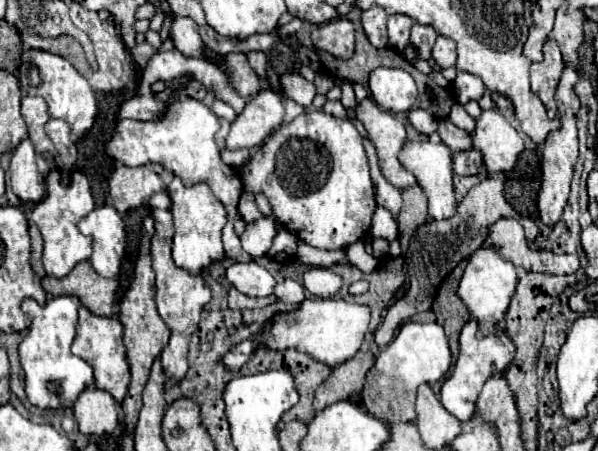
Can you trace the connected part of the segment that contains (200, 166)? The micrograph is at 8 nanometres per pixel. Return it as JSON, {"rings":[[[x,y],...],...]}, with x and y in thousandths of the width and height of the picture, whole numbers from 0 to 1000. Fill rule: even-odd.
{"rings":[[[304,215],[301,224],[291,224],[288,233],[281,233],[274,259],[261,273],[201,264],[184,317],[177,322],[177,335],[184,348],[191,348],[194,357],[214,370],[268,361],[274,366],[274,375],[304,392],[308,410],[344,401],[355,428],[361,432],[361,441],[378,459],[378,472],[381,472],[381,494],[371,512],[371,539],[375,539],[378,570],[391,579],[418,579],[421,570],[401,548],[401,530],[388,503],[391,477],[398,472],[398,441],[405,432],[405,406],[401,406],[395,375],[381,379],[381,370],[368,353],[368,335],[358,308],[365,286],[368,286],[368,259],[351,237],[344,237],[338,224]]]}

